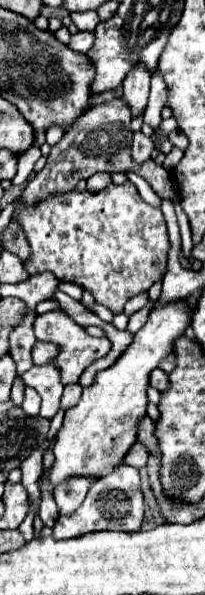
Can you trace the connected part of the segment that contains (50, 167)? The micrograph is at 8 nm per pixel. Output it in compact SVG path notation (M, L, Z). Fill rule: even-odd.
M113 99L111 103L105 105L95 105L91 107L83 117L79 117L73 123L73 129L69 129L63 139L51 147L51 153L47 157L47 165L27 183L23 197L25 201L41 201L41 197L47 197L49 193L65 193L77 185L77 181L87 179L99 171L107 173L117 173L117 171L133 171L141 175L151 189L161 197L161 199L173 199L177 195L177 181L171 171L163 167L153 167L153 161L145 163L135 163L131 157L131 143L133 143L133 131L131 131L131 119L133 113L125 101Z

